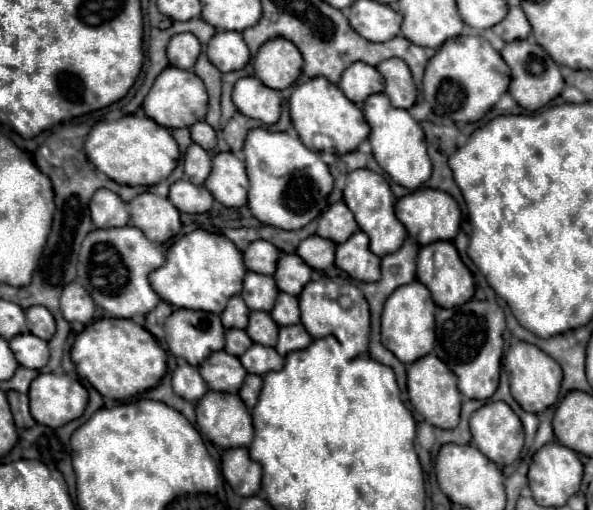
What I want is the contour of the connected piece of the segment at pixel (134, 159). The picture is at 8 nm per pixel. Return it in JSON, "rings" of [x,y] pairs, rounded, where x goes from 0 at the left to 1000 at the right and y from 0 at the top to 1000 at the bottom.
{"rings":[[[209,225],[196,237],[162,241],[145,269],[142,292],[159,327],[202,363],[263,363],[297,331],[304,312],[300,280],[287,257],[243,225]]]}

